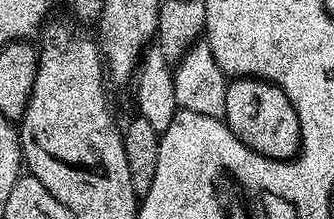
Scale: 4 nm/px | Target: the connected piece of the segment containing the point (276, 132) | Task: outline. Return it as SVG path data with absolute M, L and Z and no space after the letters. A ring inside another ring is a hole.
M237 77L228 80L225 91L225 111L222 120L227 126L257 155L289 161L299 152L301 127L297 119L297 111L289 103L285 91L277 87L272 81L261 81L258 77Z

